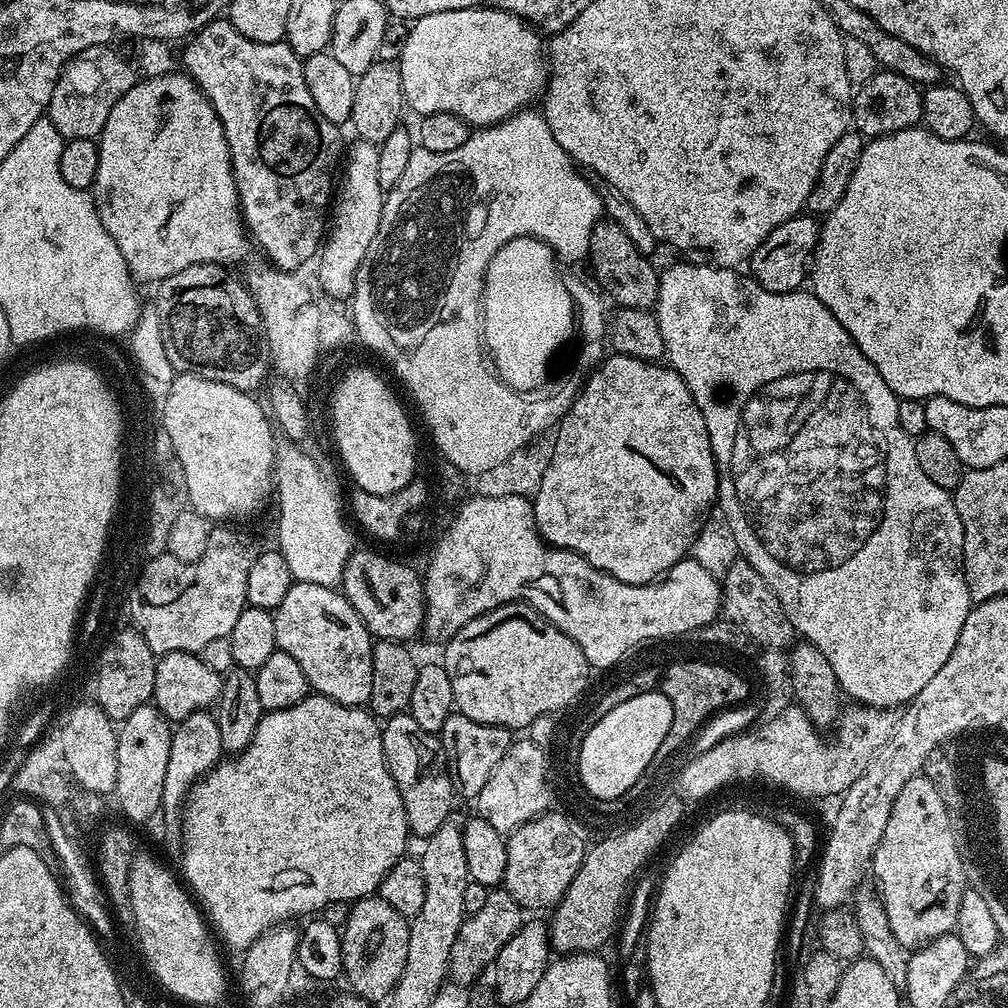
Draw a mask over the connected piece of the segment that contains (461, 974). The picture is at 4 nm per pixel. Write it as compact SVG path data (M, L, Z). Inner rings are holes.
M503 890L489 891L482 910L465 915L458 936L454 938L454 946L450 949L447 979L453 984L472 986L476 979L489 971L496 956L514 938L514 934L526 923L525 909L521 908L514 898Z

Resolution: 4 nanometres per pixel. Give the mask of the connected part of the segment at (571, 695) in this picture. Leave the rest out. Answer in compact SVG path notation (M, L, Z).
M503 604L462 626L452 640L443 645L442 663L450 674L454 690L454 708L459 715L474 722L502 726L509 730L527 729L539 716L560 714L584 692L590 665L582 650L558 628L548 628L545 619L529 604Z

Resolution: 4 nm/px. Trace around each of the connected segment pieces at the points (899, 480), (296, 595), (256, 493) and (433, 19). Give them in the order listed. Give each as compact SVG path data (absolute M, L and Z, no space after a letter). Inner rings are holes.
M712 262L707 263L672 264L665 272L663 269L659 273L660 285L658 286L658 294L656 295L654 315L658 322L658 330L662 330L664 356L667 363L682 378L682 382L686 382L686 386L690 390L690 394L694 398L698 410L702 410L702 418L706 422L710 446L716 459L718 508L720 504L721 509L719 508L719 511L722 513L724 521L730 526L730 530L733 531L736 551L742 559L750 562L750 566L754 566L754 570L758 570L758 574L762 574L762 582L766 582L766 586L770 586L774 598L778 598L778 602L782 606L786 618L792 624L793 629L799 635L801 632L802 635L800 636L808 643L817 647L822 652L823 657L830 662L841 693L849 701L862 704L865 708L899 709L913 700L922 690L922 686L926 686L926 682L930 682L930 678L934 678L934 674L938 674L938 670L942 670L942 666L946 666L946 658L950 658L950 654L958 642L958 634L962 634L962 622L966 622L969 612L974 607L970 598L970 590L966 586L966 578L964 577L964 527L962 526L962 518L958 518L958 510L956 509L953 493L949 489L937 486L935 482L930 482L930 478L926 478L926 473L922 470L922 466L918 466L915 439L908 436L906 430L902 430L902 426L898 426L898 406L900 405L900 400L890 390L890 386L886 386L886 382L882 382L882 374L878 374L878 370L874 370L874 366L868 361L866 354L862 354L862 350L858 350L854 338L850 338L850 334L844 329L842 322L838 322L838 318L834 318L834 314L830 314L830 310L826 310L826 306L822 306L822 302L817 296L813 296L811 291L808 290L771 293L770 290L764 289L751 275L745 274L745 276L739 276L739 271L717 266Z
M310 582L292 583L290 591L286 593L286 598L282 601L282 606L274 610L274 634L277 649L290 654L290 658L294 658L298 666L302 666L302 674L306 674L308 687L315 695L325 696L348 708L358 708L368 704L372 685L374 637L354 610L354 606L350 606L343 591Z
M193 372L184 375L184 380L176 380L176 388L170 389L168 396L168 433L172 440L176 440L176 448L180 451L180 456L184 456L184 468L186 470L186 490L188 491L188 501L191 504L191 511L208 517L212 522L236 522L239 516L252 516L263 506L274 492L274 469L276 466L276 445L277 437L272 437L274 433L273 425L270 423L270 416L267 411L256 401L255 395L245 393L240 396L233 394L231 389L218 387L214 381L207 381L206 378L195 376Z
M463 8L426 14L409 27L406 50L402 50L398 61L405 105L411 111L413 108L420 112L421 117L430 114L461 116L465 124L476 128L489 128L502 122L527 109L531 100L539 101L543 95L548 73L546 40L543 38L524 17L505 8Z

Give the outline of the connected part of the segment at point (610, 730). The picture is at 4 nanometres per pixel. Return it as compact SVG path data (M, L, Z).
M659 690L637 691L626 698L614 710L610 710L598 722L593 724L588 732L583 733L579 741L579 776L584 789L595 799L613 800L619 795L626 794L626 790L634 786L634 782L642 777L643 771L650 766L651 759L654 758L663 738L669 733L670 722L672 721L672 707L670 698L666 698Z

